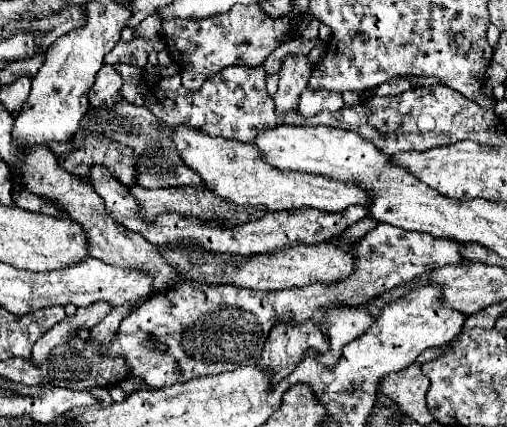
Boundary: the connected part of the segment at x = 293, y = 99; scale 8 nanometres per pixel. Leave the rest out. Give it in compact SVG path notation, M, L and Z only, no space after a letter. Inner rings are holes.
M286 55L278 73L280 73L280 85L274 95L276 113L286 115L298 107L298 97L308 85L312 63L304 55Z

